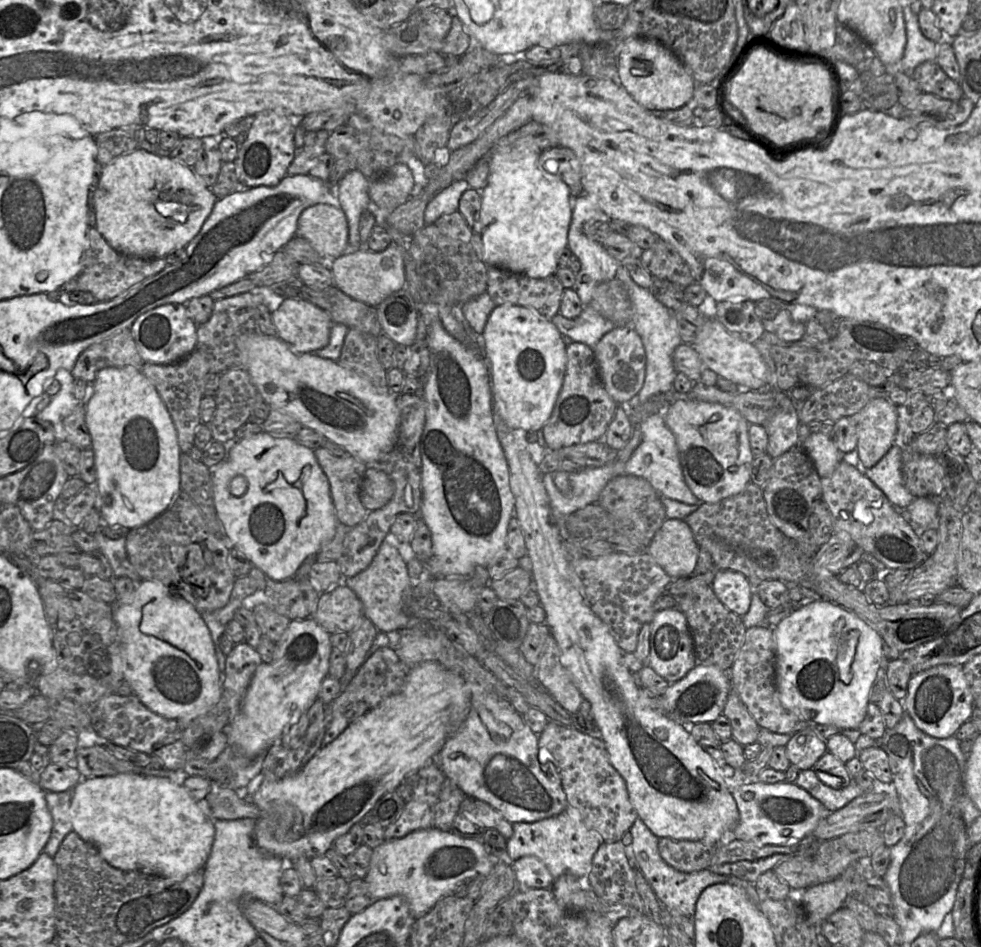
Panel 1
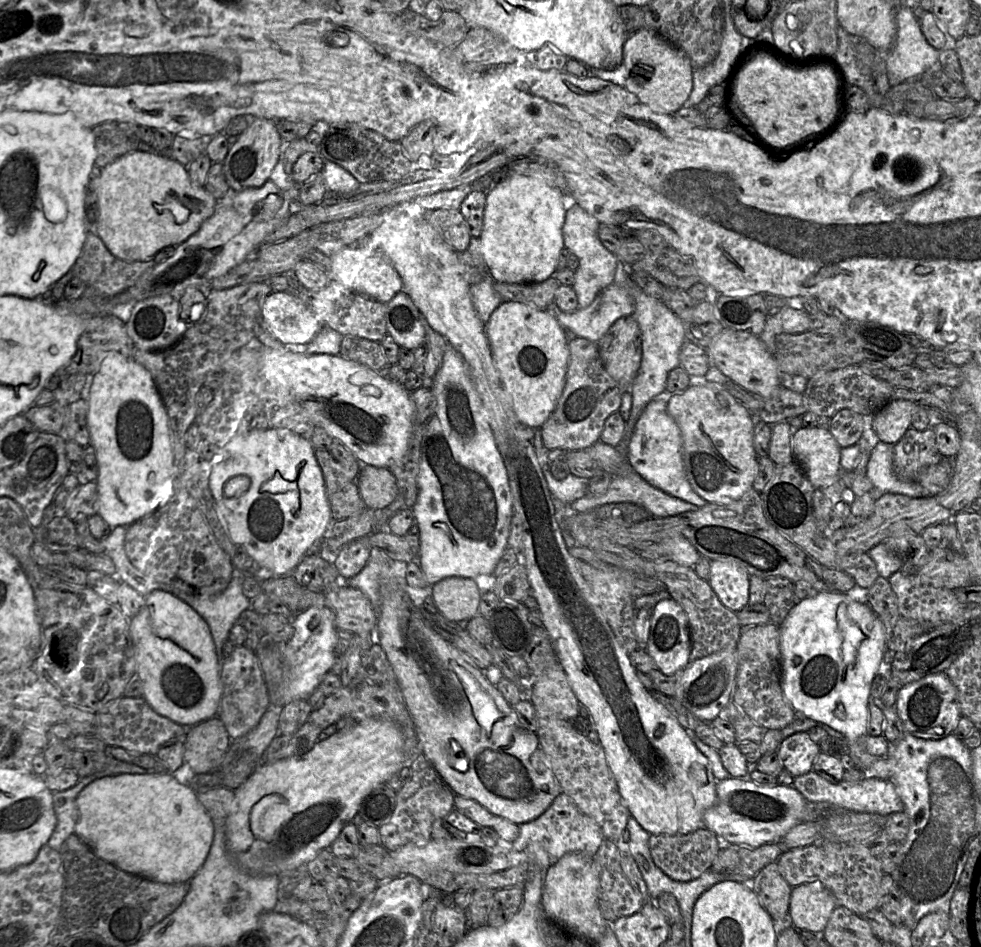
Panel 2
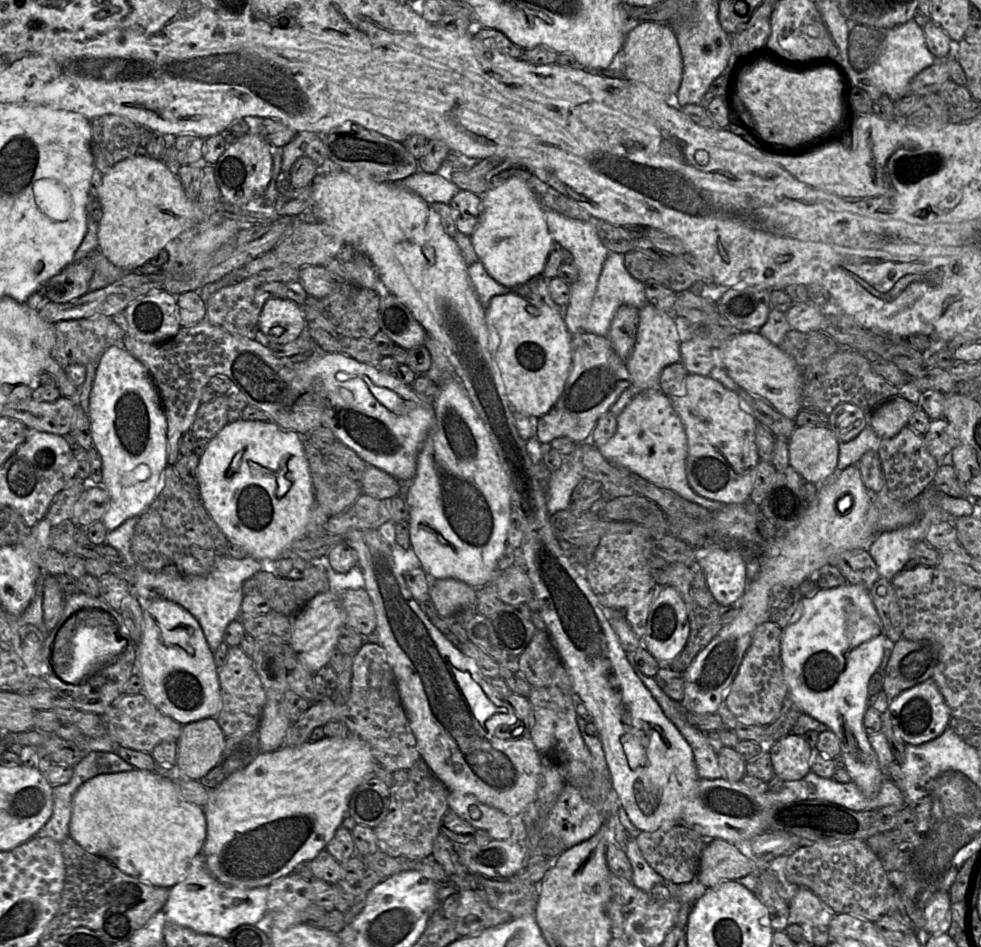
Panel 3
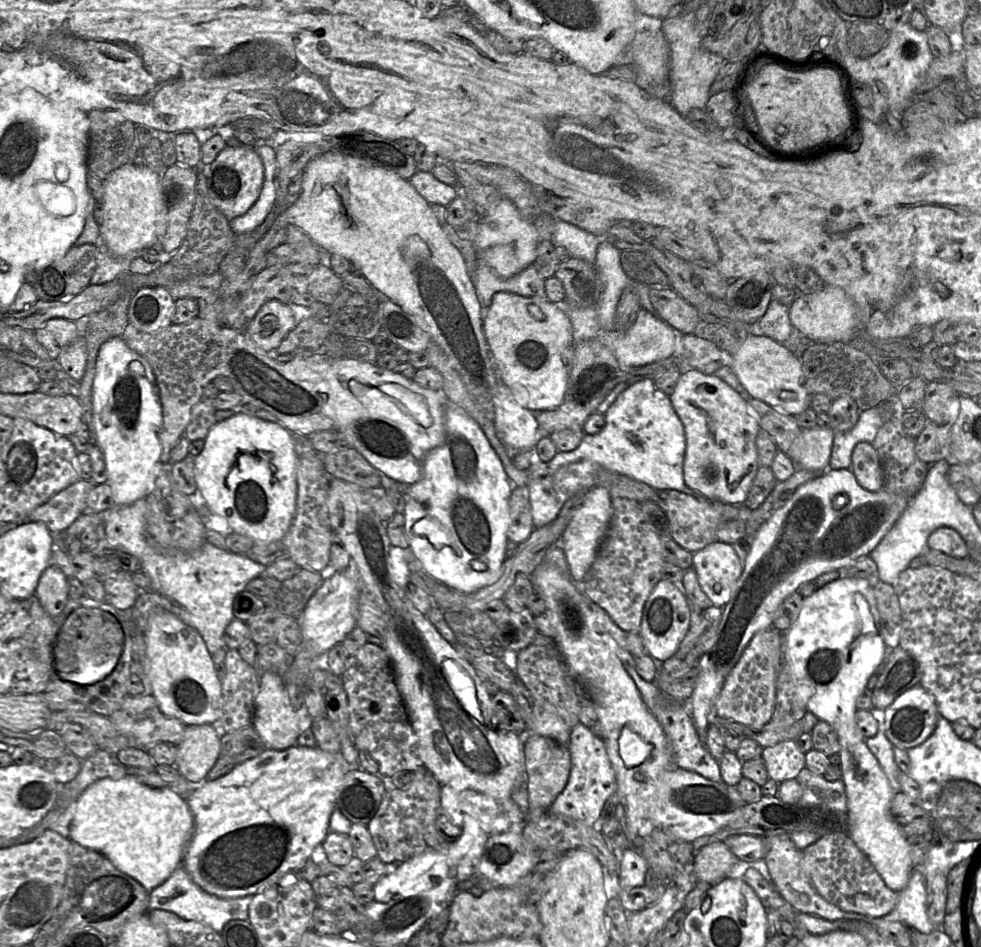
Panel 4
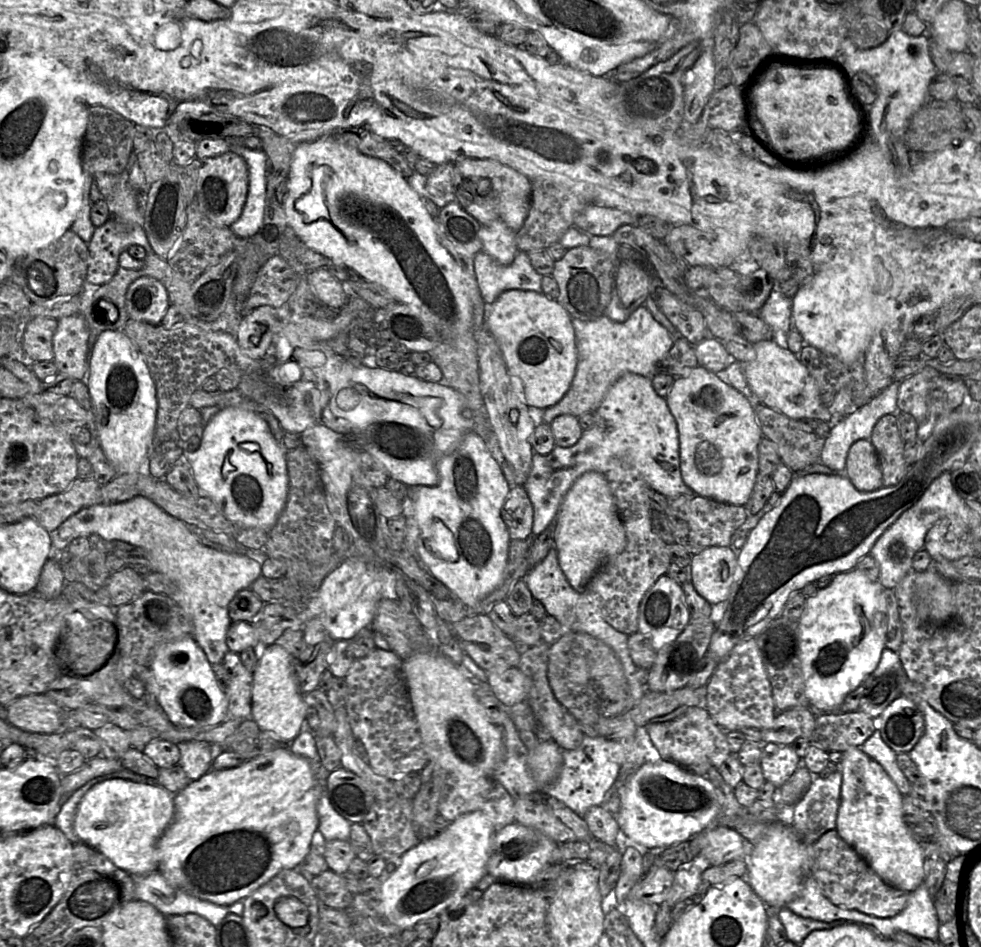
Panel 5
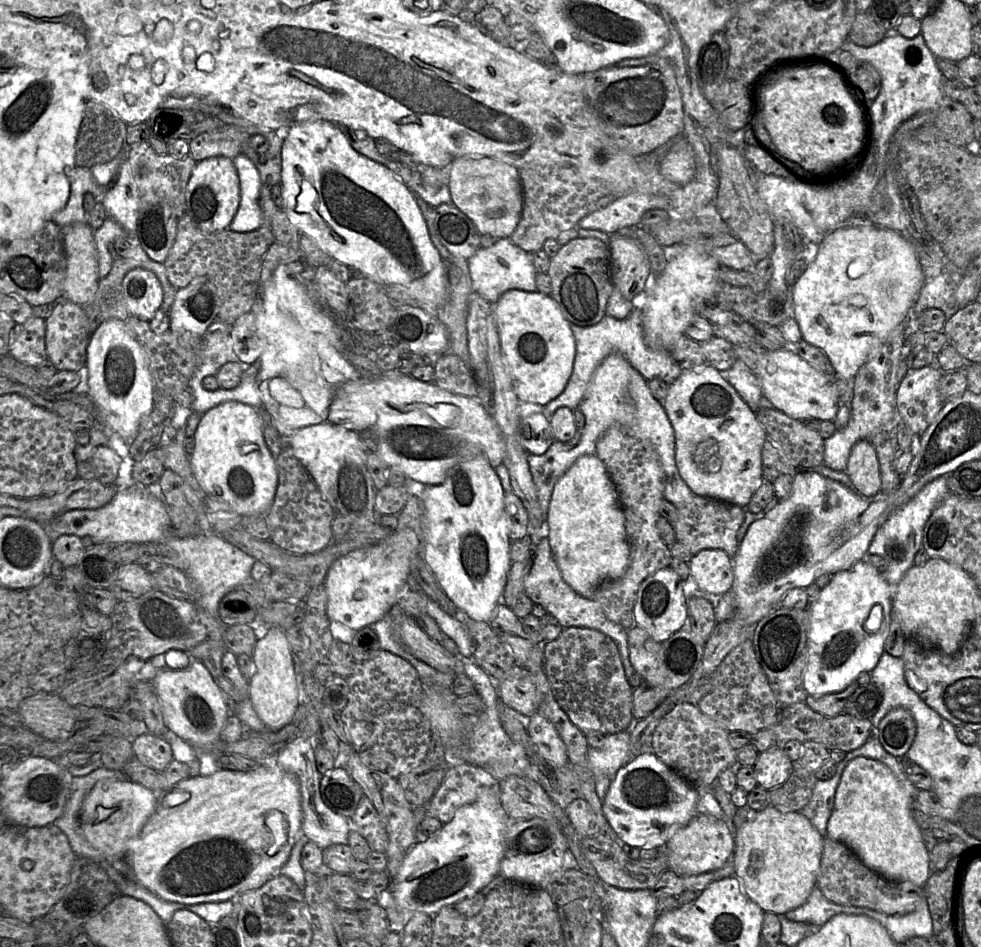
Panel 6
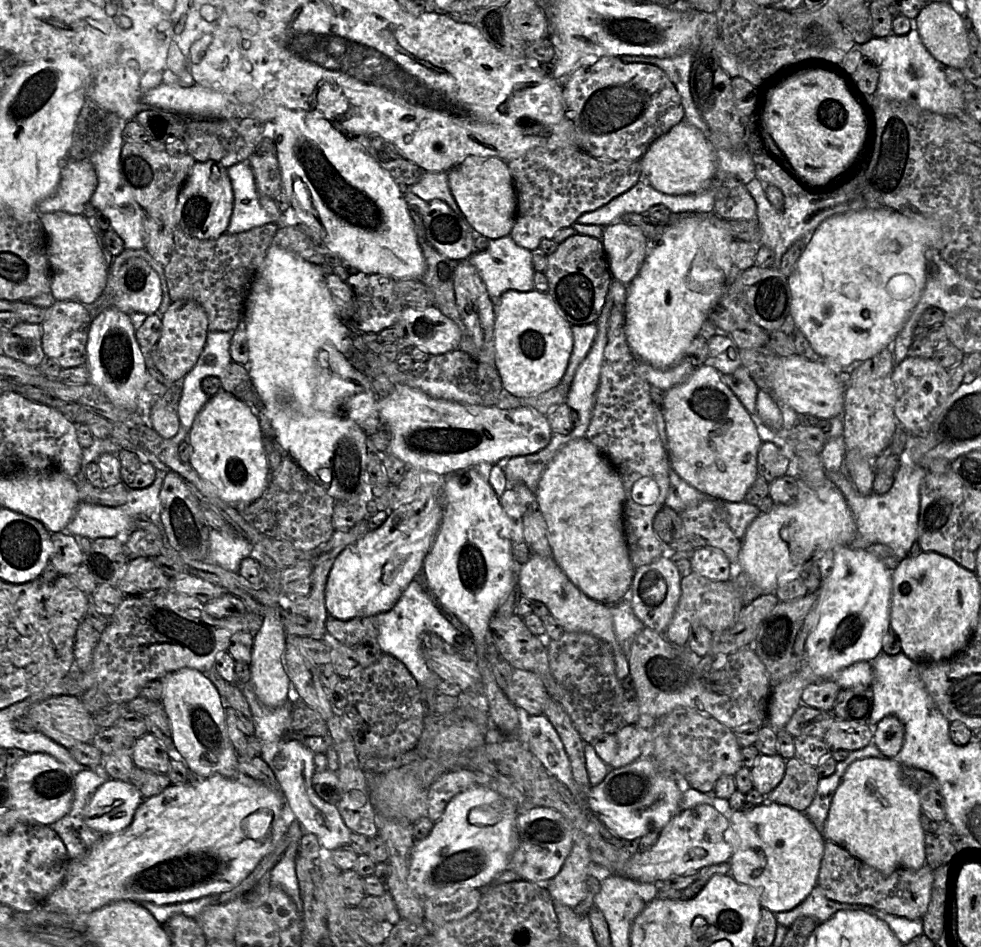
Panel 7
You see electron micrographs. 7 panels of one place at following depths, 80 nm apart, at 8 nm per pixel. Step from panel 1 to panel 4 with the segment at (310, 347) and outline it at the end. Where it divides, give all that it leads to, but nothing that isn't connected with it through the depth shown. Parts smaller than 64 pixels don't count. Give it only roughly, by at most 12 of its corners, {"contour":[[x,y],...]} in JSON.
{"contour":[[269,300],[245,334],[268,352],[298,319],[290,305]]}

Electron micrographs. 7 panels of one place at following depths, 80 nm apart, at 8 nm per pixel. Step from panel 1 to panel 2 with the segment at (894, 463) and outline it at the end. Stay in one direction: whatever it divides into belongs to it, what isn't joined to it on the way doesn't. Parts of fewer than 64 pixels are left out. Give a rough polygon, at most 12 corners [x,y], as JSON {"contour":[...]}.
{"contour":[[878,442],[866,477],[880,493],[928,497],[893,471],[893,445]]}

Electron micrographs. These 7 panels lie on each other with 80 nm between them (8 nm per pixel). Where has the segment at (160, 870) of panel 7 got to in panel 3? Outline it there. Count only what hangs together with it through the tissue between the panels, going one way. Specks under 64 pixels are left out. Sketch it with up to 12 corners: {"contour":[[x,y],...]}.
{"contour":[[354,735],[260,752],[210,791],[202,855],[268,887],[372,775]]}

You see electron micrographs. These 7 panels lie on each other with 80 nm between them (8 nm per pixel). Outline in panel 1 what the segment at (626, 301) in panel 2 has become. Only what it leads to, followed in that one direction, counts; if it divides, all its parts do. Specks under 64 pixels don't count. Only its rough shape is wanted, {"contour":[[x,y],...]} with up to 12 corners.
{"contour":[[590,305],[551,321],[562,336],[593,350],[616,328]]}

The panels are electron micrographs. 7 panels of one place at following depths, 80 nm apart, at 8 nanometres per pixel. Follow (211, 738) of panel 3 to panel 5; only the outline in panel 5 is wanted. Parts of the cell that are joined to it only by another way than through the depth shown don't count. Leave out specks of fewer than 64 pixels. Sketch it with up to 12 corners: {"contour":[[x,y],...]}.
{"contour":[[210,744],[178,745],[180,765],[189,781],[211,770]]}

